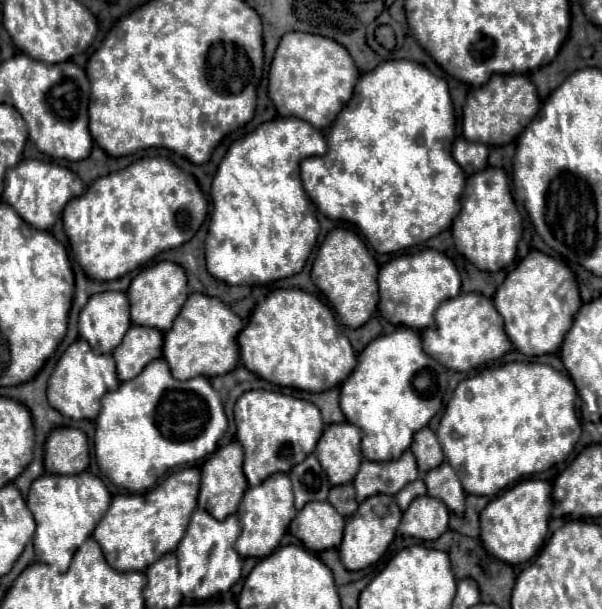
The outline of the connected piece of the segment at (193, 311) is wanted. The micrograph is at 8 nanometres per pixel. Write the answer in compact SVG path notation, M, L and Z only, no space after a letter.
M193 292L179 310L173 326L165 332L163 358L167 360L173 378L189 380L193 376L221 376L235 368L239 358L239 346L235 342L237 332L243 328L243 320L229 310L229 306L203 292Z

